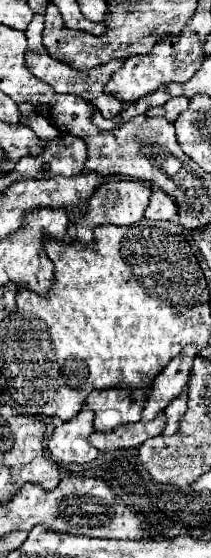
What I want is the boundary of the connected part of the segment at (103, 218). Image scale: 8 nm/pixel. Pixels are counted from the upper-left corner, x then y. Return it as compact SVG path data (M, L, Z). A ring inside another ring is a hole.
M107 180L107 182L103 182L85 204L85 214L77 222L77 240L89 244L93 240L91 230L99 224L127 226L127 224L139 222L143 218L147 204L149 204L151 192L153 190L145 182L139 182L139 180Z

